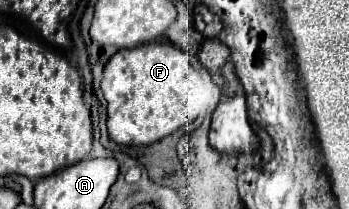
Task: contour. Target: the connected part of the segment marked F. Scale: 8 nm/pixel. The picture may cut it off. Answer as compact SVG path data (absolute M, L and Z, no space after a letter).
M143 44L131 50L119 50L111 56L111 60L105 64L101 90L107 100L107 130L109 138L115 144L125 146L141 146L141 144L153 144L165 136L171 136L175 130L183 128L185 124L193 122L201 112L207 110L209 100L213 94L217 94L217 86L209 80L205 80L189 62L189 54L177 48L175 44Z

